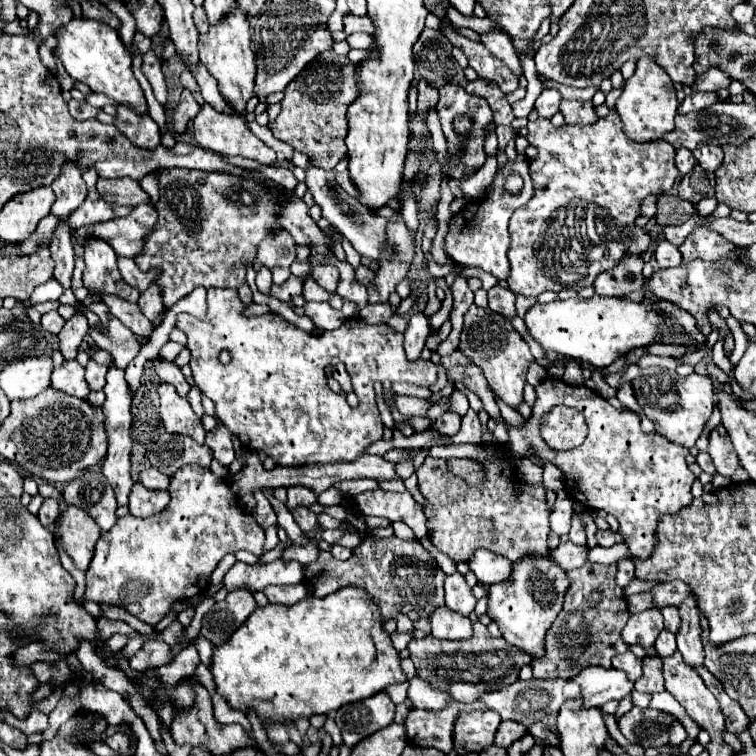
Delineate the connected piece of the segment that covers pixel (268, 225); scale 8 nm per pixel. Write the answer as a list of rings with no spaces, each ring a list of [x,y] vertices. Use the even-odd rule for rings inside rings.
[[[164,169],[158,173],[160,201],[156,203],[158,223],[150,239],[146,239],[144,253],[134,257],[140,271],[148,271],[150,267],[160,267],[164,273],[156,281],[162,287],[164,305],[172,307],[178,299],[192,293],[196,287],[230,287],[238,289],[246,283],[246,261],[256,259],[258,241],[270,233],[270,229],[278,225],[278,209],[280,197],[276,191],[268,191],[260,181],[248,177],[226,177],[226,173],[198,173],[190,169]]]

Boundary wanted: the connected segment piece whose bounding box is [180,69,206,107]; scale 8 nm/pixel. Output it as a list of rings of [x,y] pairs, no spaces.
[[[184,69],[184,71],[182,71],[182,75],[180,75],[180,83],[182,83],[182,87],[184,87],[184,89],[188,89],[188,91],[194,95],[194,99],[200,103],[200,107],[206,103],[206,101],[202,99],[200,91],[198,91],[198,83],[196,83],[194,75],[192,75],[188,69]]]

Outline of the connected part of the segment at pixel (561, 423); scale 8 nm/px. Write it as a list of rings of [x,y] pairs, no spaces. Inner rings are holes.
[[[556,405],[542,417],[540,435],[552,451],[568,451],[584,443],[586,421],[576,409]]]

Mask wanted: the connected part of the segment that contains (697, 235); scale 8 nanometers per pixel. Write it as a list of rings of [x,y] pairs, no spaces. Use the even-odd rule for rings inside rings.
[[[704,227],[694,229],[678,249],[682,253],[684,263],[692,259],[702,259],[702,261],[712,261],[712,263],[718,259],[738,261],[742,253],[742,247],[726,241],[714,229],[704,229]]]

